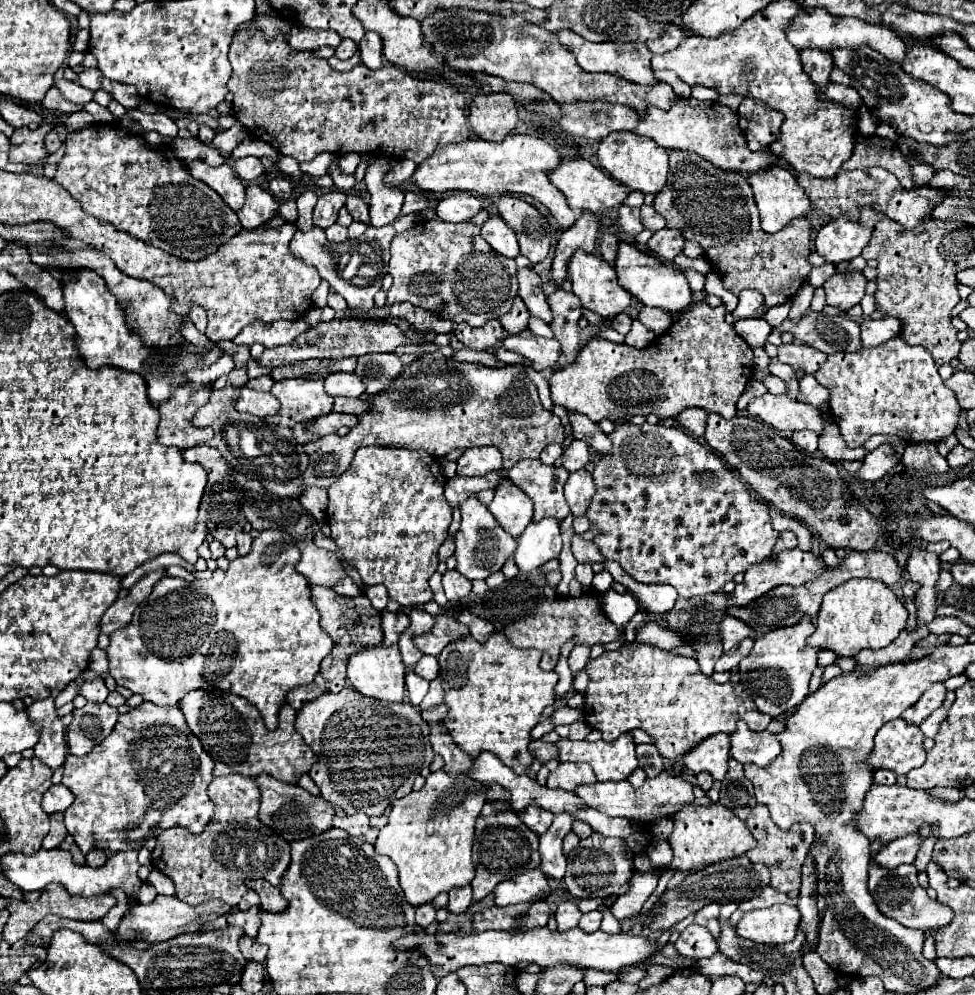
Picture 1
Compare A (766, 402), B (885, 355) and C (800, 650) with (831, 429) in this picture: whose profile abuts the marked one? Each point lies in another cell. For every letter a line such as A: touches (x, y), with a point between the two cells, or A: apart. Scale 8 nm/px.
A: touches (822, 425)
B: touches (842, 435)
C: apart

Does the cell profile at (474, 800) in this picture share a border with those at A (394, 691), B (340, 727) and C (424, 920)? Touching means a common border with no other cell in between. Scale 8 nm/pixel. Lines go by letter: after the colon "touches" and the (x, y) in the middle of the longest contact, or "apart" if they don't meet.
A: apart
B: touches (401, 798)
C: touches (423, 904)

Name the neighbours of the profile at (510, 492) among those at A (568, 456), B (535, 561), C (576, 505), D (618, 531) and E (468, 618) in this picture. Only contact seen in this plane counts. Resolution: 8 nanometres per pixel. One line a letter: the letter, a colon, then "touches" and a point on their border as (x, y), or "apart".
A: apart
B: touches (524, 529)
C: apart
D: apart
E: apart

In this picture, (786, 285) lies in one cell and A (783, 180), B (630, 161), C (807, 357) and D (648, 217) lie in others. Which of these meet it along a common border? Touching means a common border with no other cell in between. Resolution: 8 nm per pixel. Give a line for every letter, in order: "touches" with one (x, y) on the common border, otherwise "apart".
A: touches (759, 214)
B: touches (667, 174)
C: apart
D: touches (659, 214)

